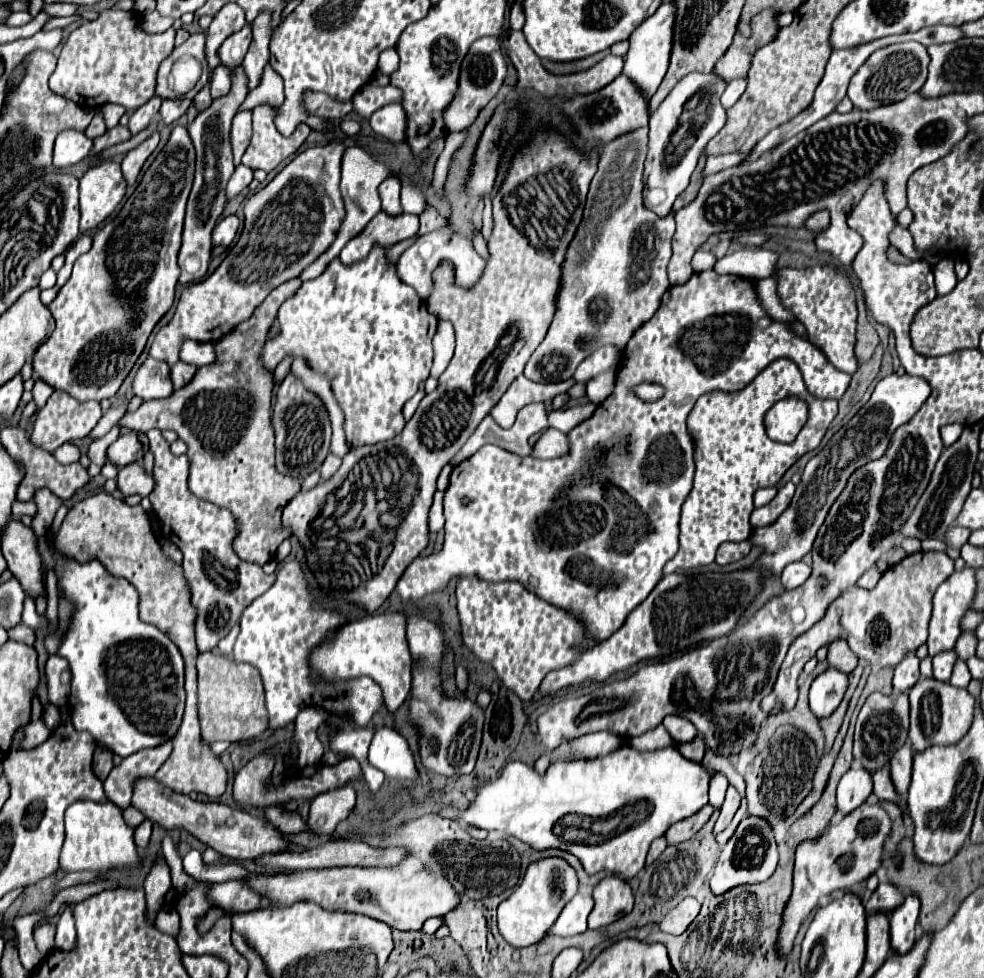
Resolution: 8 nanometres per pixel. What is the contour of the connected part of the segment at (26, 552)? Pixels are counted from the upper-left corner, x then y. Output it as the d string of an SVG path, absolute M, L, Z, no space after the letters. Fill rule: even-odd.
M12 518L12 522L8 522L8 530L4 530L2 552L8 562L8 570L14 574L14 578L20 582L22 590L32 600L46 594L42 560L36 550L36 536L34 536L32 528L28 528L20 520L16 522Z

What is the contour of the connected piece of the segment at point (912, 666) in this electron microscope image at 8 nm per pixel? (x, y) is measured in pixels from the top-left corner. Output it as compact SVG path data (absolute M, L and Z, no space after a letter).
M908 654L908 658L904 658L904 662L900 662L894 670L894 680L892 680L892 688L896 694L900 692L908 692L920 678L918 672L918 658L916 654Z

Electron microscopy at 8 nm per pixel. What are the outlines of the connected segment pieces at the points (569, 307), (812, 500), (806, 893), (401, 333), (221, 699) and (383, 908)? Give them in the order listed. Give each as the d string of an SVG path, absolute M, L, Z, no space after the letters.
M648 126L632 130L618 136L616 140L602 146L602 156L598 162L598 172L590 184L584 218L576 230L576 236L568 248L564 266L562 266L562 292L556 316L550 324L550 330L542 344L530 356L524 372L532 382L562 382L568 380L578 364L590 356L596 348L604 344L614 344L624 350L632 334L648 322L654 312L660 308L662 294L670 288L666 276L666 264L672 256L672 234L674 222L672 216L660 220L652 210L644 206L642 200L642 174L648 154Z
M890 374L876 384L872 398L806 464L806 468L802 472L802 480L796 486L796 494L792 498L790 506L784 510L784 514L780 514L780 518L776 522L772 522L772 526L756 528L754 534L750 536L750 538L754 538L756 544L758 544L756 538L760 538L760 546L766 548L766 552L760 556L760 562L758 562L760 568L764 568L766 572L772 572L772 574L780 574L786 564L790 564L794 560L802 560L802 556L810 552L814 538L816 538L830 506L842 494L842 490L844 490L848 478L854 474L854 470L862 468L870 460L878 460L886 452L896 428L906 424L920 410L920 406L926 402L930 392L932 392L932 388L924 378L910 376L910 374L902 374L902 376Z
M862 804L852 814L844 816L836 826L830 826L822 838L812 842L802 842L796 848L794 890L788 902L788 904L802 904L802 906L798 906L798 912L792 912L792 908L786 906L780 936L782 936L782 930L792 930L792 942L794 942L794 936L800 924L822 900L826 900L836 890L846 892L854 884L872 876L882 864L882 848L886 838L890 836L890 830L892 830L892 822L880 804L874 804L874 806Z
M374 246L368 258L354 266L344 266L336 258L322 276L304 282L298 294L282 304L280 336L268 340L262 350L262 362L268 370L274 370L286 354L292 354L294 358L306 358L314 370L332 378L332 390L346 414L344 430L350 448L378 444L400 434L406 424L402 406L418 392L420 382L428 378L432 366L432 336L438 320L430 316L416 290L398 280L394 268L388 264L386 250L380 246Z
M198 656L198 710L204 742L252 740L268 728L268 712L264 706L264 688L254 666L238 664L224 656Z
M326 868L326 870L302 870L294 874L278 876L258 876L252 874L248 884L264 894L272 904L292 906L296 902L316 902L324 910L356 912L380 922L386 922L390 928L408 932L422 930L422 924L432 916L444 916L458 908L462 894L444 876L434 876L426 870L412 876L402 876L396 868Z

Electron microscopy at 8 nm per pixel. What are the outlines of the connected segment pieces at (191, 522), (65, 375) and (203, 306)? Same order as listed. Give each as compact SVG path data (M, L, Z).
M150 430L150 450L156 456L154 478L156 488L148 496L156 516L162 522L164 536L176 544L184 554L184 574L192 590L192 604L198 608L196 642L200 652L210 652L240 620L240 614L260 594L264 594L276 574L264 574L256 564L242 562L232 550L232 542L238 534L238 524L226 508L196 498L188 490L188 456L174 456L170 442L164 440L160 430Z
M176 126L168 144L144 172L144 178L134 194L126 200L118 218L96 230L92 250L74 262L70 280L48 306L56 322L54 332L34 356L34 372L38 372L40 378L56 390L64 390L82 402L100 402L104 398L112 398L142 354L154 326L172 308L176 282L180 276L176 256L180 250L184 208L194 178L194 158L194 146L188 130L184 126Z
M342 142L308 148L284 166L268 186L248 198L240 240L210 278L184 288L174 318L152 342L152 358L174 366L180 360L178 354L184 340L218 342L240 322L248 320L274 288L298 278L306 266L330 248L346 216L338 186L338 162L342 162L344 150Z

